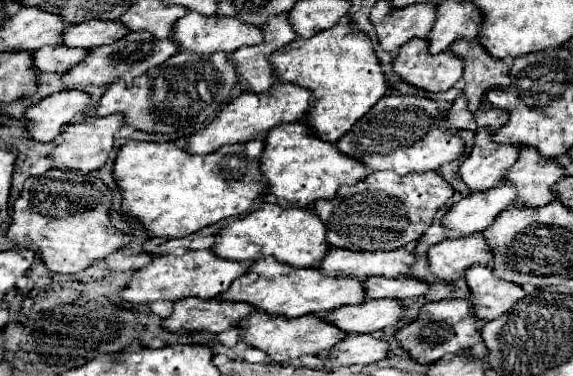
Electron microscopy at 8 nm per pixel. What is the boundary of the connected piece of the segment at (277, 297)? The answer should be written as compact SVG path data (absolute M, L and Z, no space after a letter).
M260 258L250 264L250 270L242 274L242 278L234 280L226 294L218 296L226 302L246 302L256 310L266 312L268 316L286 316L298 318L306 314L324 316L330 310L336 310L346 304L360 304L366 292L362 290L362 282L356 278L328 278L322 276L318 268L292 268L274 258Z

